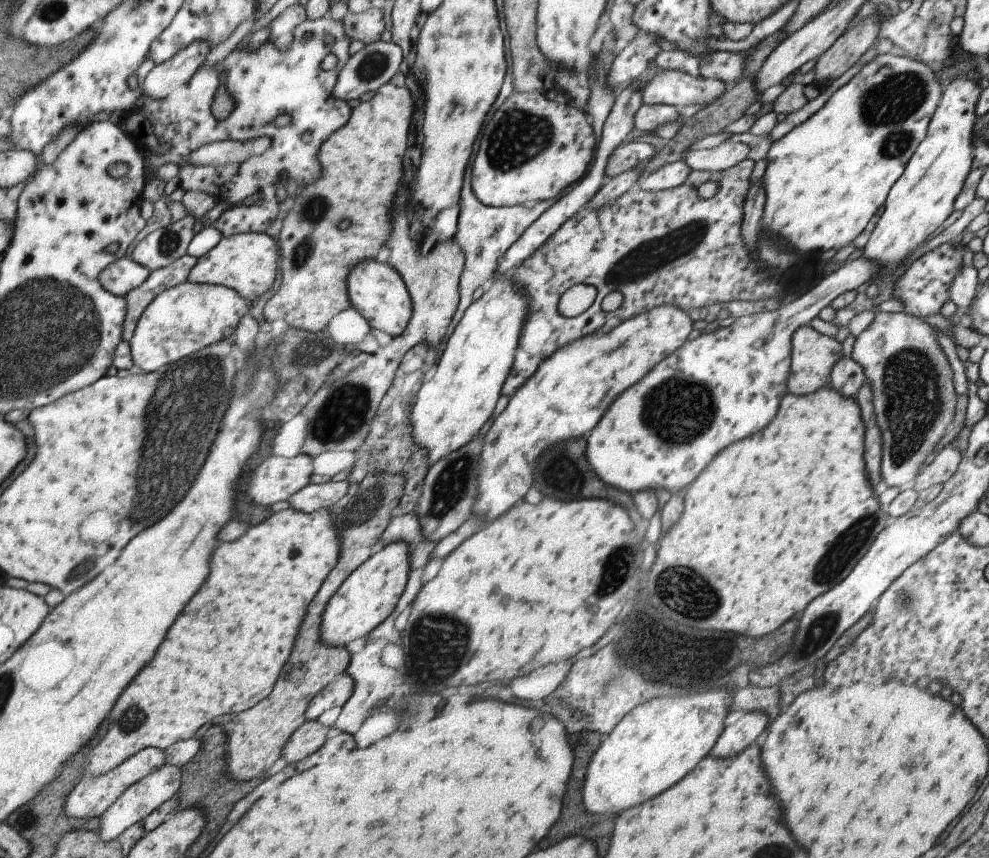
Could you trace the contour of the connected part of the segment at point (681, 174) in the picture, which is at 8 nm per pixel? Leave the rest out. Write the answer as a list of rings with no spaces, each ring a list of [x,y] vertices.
[[[685,160],[666,163],[666,166],[652,172],[652,174],[643,174],[639,178],[636,188],[645,191],[668,190],[669,188],[678,188],[686,182],[686,178],[690,176],[692,169]]]

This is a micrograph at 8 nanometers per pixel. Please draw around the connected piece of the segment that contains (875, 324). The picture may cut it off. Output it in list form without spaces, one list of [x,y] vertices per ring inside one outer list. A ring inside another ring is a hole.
[[[875,311],[873,321],[856,338],[851,356],[854,362],[860,363],[864,368],[864,374],[872,388],[874,414],[882,432],[882,480],[890,488],[896,486],[903,490],[911,486],[921,469],[931,459],[936,444],[942,440],[947,428],[952,426],[956,400],[959,397],[954,389],[952,367],[940,347],[935,328],[923,319],[905,312]]]

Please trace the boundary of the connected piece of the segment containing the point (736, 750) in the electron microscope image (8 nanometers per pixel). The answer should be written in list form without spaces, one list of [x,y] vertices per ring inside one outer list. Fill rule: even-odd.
[[[764,712],[742,714],[736,724],[724,728],[709,755],[714,758],[730,758],[740,754],[746,747],[761,740],[770,721]]]

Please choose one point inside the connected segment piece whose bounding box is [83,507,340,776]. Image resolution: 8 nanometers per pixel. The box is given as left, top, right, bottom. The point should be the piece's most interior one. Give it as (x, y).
(224, 654)

